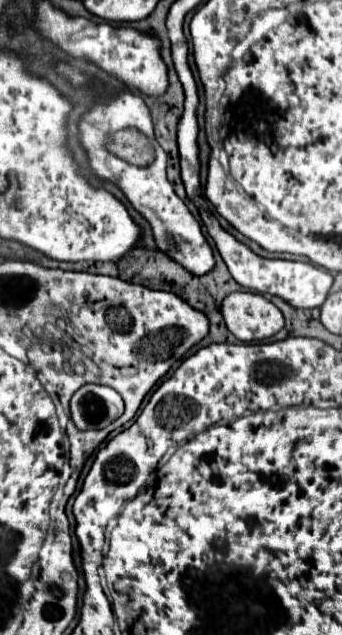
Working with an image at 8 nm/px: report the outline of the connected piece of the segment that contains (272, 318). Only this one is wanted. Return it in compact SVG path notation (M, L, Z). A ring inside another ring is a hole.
M231 293L221 303L227 329L239 341L263 341L283 329L283 313L259 293Z

